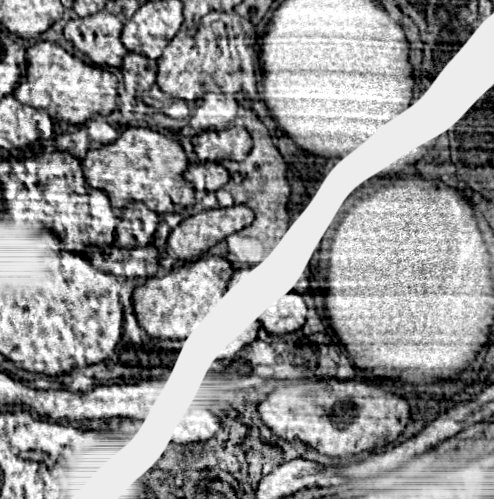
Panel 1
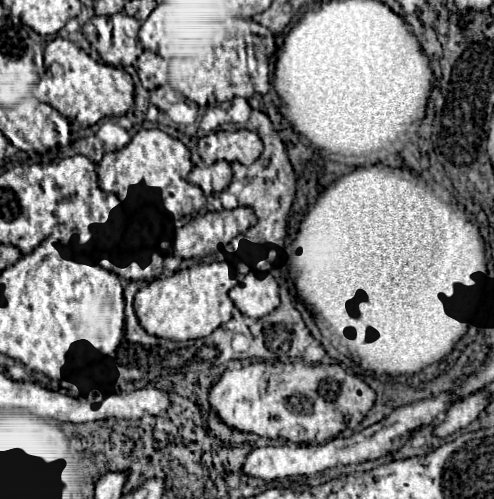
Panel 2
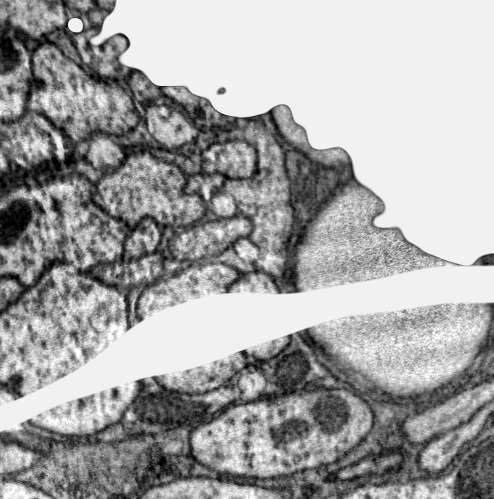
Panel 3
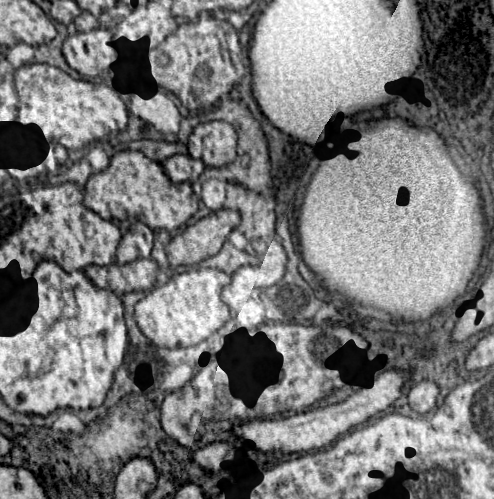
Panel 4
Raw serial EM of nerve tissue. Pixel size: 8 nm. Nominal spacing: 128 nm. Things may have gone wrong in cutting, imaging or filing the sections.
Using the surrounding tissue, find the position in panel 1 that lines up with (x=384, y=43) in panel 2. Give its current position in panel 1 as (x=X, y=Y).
(x=360, y=24)

